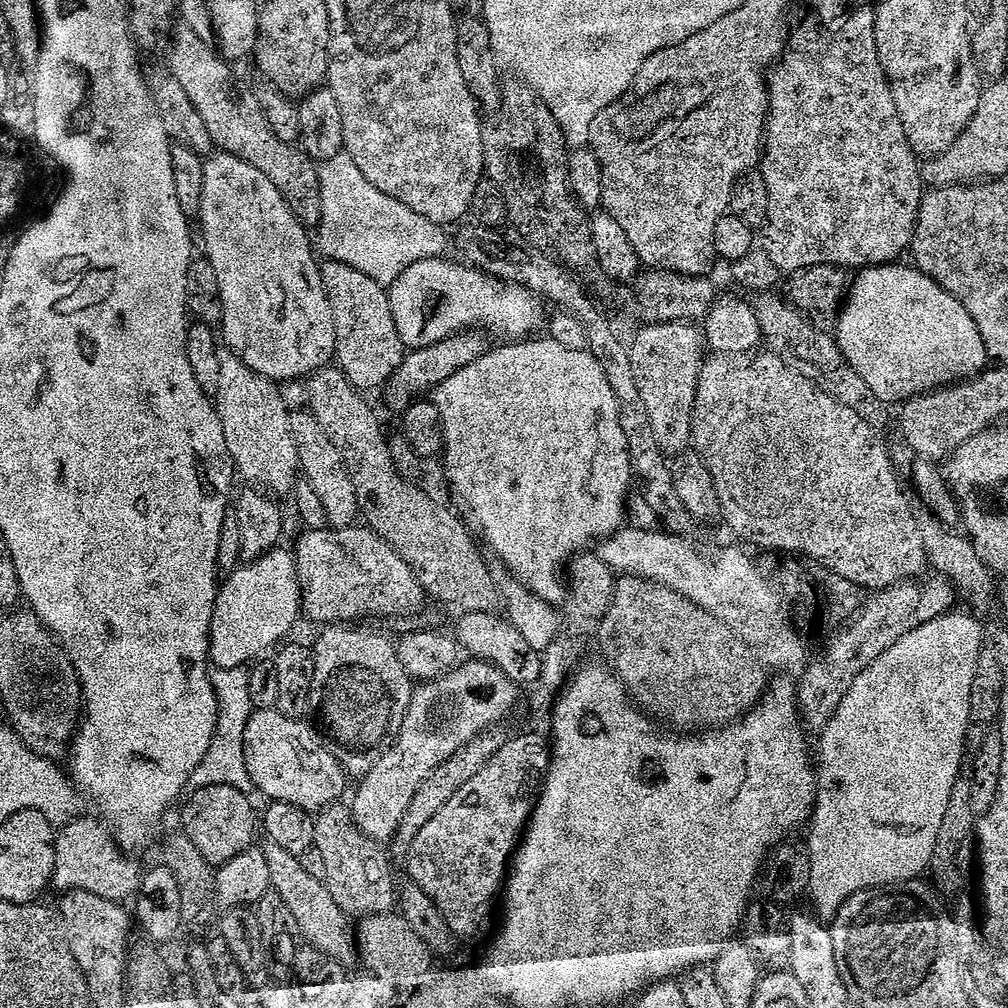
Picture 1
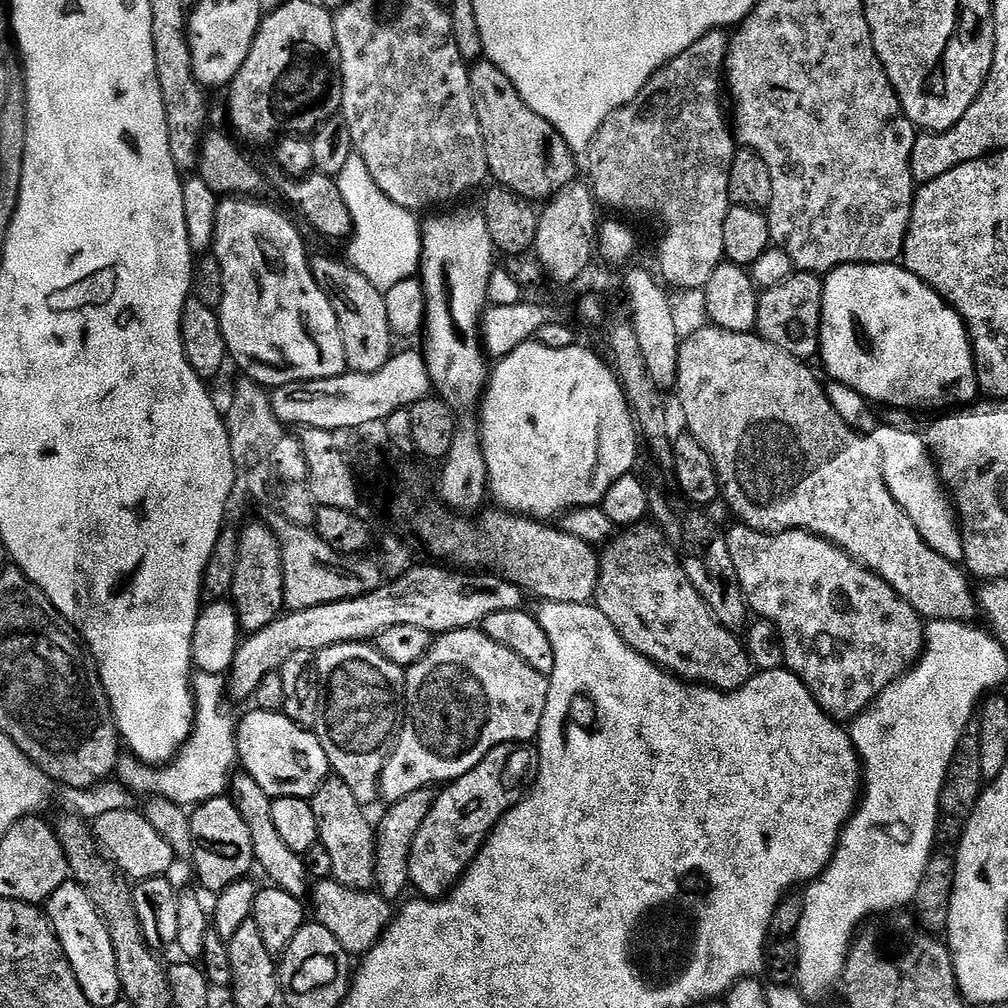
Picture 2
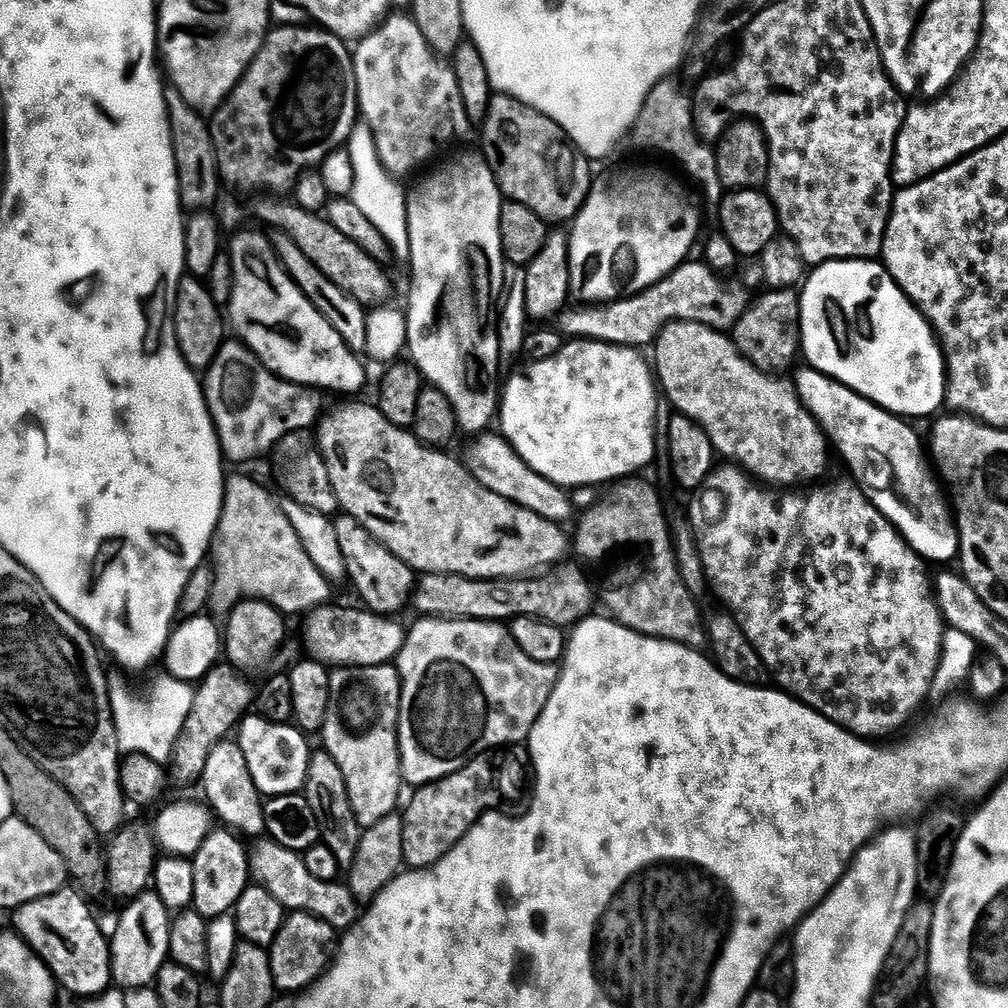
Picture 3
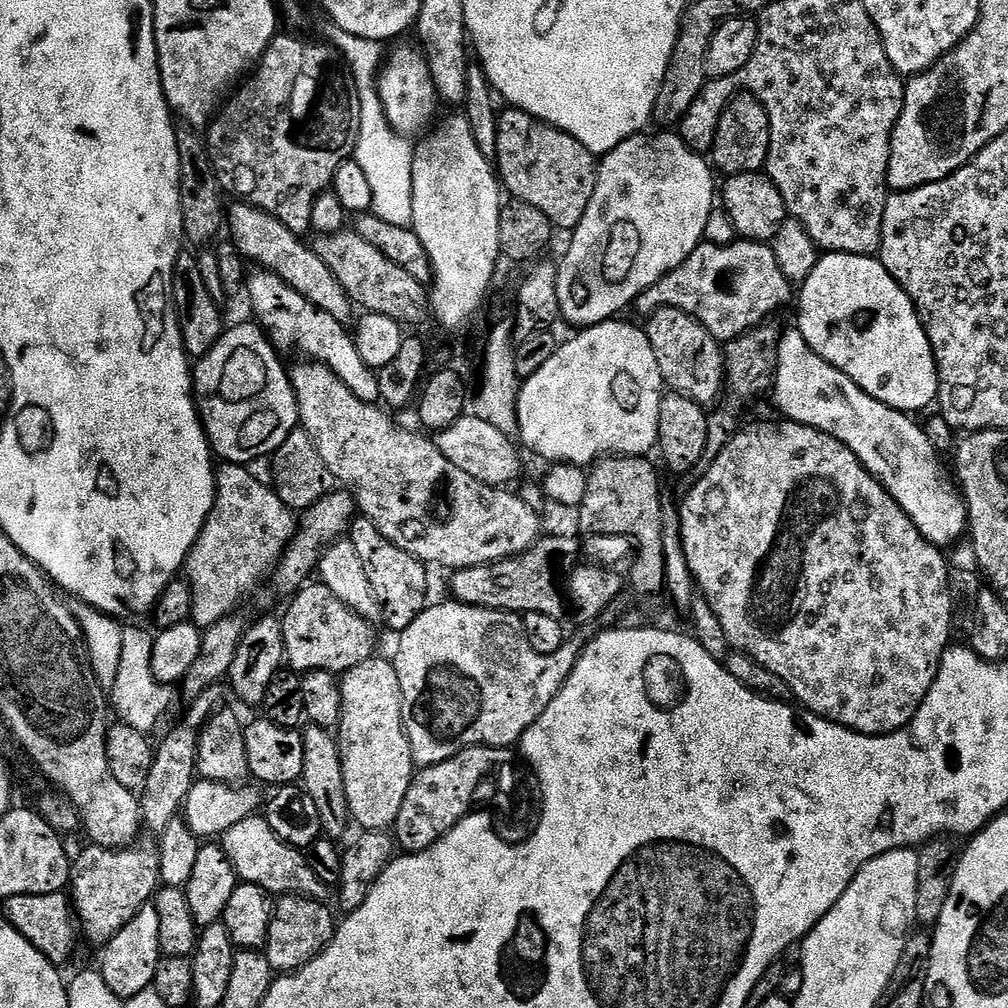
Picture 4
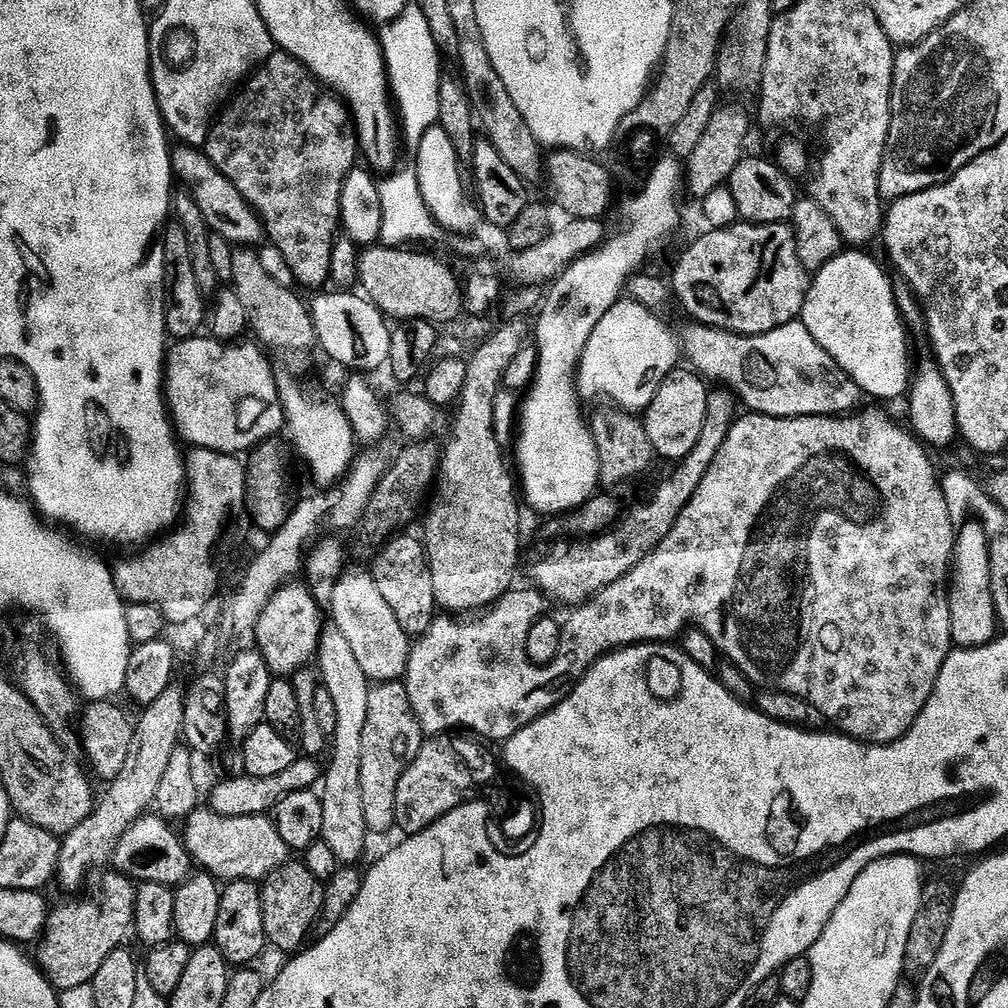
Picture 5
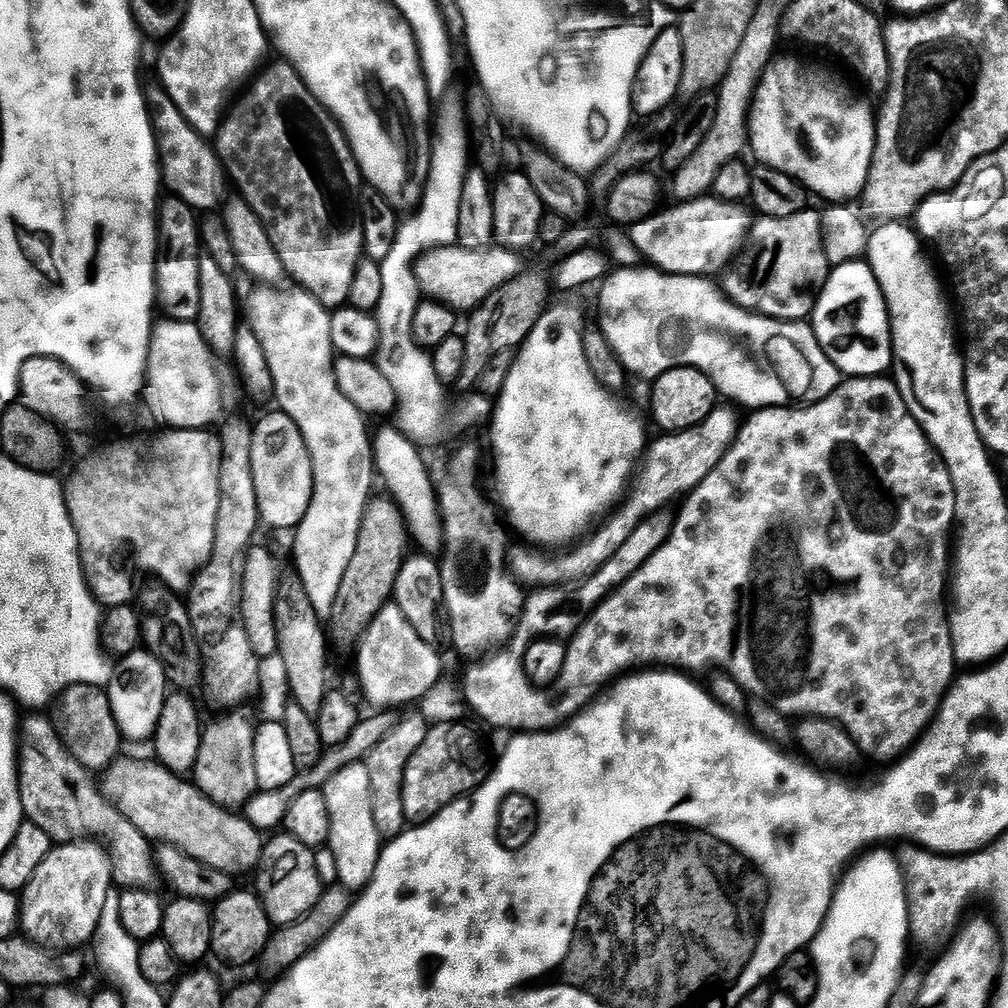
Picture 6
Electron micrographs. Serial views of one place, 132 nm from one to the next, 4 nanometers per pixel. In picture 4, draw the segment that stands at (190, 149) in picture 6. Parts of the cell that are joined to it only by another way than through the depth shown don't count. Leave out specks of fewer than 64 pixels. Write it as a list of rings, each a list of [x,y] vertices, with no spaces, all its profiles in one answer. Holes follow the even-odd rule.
[[[243,202],[233,203],[233,208],[226,212],[226,232],[229,232],[231,243],[236,245],[236,249],[245,261],[252,260],[265,272],[273,272],[282,282],[286,282],[302,298],[310,301],[315,308],[330,314],[330,318],[341,322],[348,322],[353,319],[352,311],[354,305],[352,299],[346,294],[346,290],[330,274],[326,262],[318,258],[318,254],[311,247],[308,248],[303,243],[301,237],[296,236],[278,218],[266,215],[260,208],[253,208],[251,204]]]

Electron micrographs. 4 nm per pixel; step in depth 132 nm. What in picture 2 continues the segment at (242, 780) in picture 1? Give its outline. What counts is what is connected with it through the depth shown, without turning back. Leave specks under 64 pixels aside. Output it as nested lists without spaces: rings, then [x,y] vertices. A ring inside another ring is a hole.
[[[197,671],[192,677],[192,692],[196,695],[196,724],[192,728],[192,736],[184,745],[182,752],[186,757],[177,758],[164,767],[144,764],[131,754],[121,755],[116,762],[115,779],[127,786],[128,791],[140,798],[159,798],[170,800],[181,806],[199,806],[210,798],[218,798],[229,791],[232,777],[237,771],[238,764],[232,760],[196,760],[200,755],[212,756],[225,748],[229,754],[236,751],[237,717],[232,717],[228,709],[230,705],[230,689],[227,679],[218,674]],[[220,736],[225,736],[224,744]],[[144,796],[144,797],[143,797]]]

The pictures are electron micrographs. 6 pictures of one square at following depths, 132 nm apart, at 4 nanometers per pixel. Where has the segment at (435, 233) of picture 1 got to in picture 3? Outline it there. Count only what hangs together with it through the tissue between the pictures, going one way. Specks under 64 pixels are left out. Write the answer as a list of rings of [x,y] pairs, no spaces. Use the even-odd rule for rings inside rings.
[[[360,122],[352,129],[351,136],[346,141],[346,150],[350,154],[350,162],[354,168],[354,180],[350,198],[374,222],[378,234],[388,241],[389,245],[400,246],[408,243],[408,201],[406,199],[405,189],[400,189],[397,179],[382,166],[377,156],[376,143],[372,137],[372,131],[368,125]]]

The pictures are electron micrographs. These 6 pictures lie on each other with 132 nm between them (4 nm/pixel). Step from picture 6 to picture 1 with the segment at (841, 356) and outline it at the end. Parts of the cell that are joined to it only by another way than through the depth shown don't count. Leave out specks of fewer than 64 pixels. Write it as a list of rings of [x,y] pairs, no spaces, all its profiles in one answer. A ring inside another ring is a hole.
[[[893,262],[883,266],[868,266],[859,273],[860,276],[855,277],[854,283],[851,285],[850,291],[846,297],[846,303],[840,313],[840,322],[838,325],[838,341],[842,354],[848,360],[850,366],[854,368],[862,376],[863,381],[867,383],[878,398],[884,400],[888,406],[900,406],[905,402],[912,400],[915,396],[922,396],[926,392],[934,392],[951,385],[961,383],[966,380],[973,380],[975,376],[979,376],[981,372],[989,367],[990,361],[988,351],[982,342],[982,334],[978,330],[978,326],[974,322],[974,318],[970,318],[970,314],[954,299],[944,288],[940,288],[932,281],[925,272],[920,271],[915,266],[909,268],[899,268],[899,263]]]

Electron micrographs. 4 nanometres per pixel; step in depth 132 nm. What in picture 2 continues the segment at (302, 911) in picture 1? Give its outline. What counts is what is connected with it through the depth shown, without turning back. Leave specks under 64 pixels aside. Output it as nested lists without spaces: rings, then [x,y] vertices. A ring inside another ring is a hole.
[[[240,770],[232,777],[230,799],[238,806],[238,810],[242,814],[242,819],[246,821],[246,826],[250,829],[250,842],[254,842],[254,854],[256,855],[254,864],[257,869],[261,868],[268,875],[267,883],[271,887],[286,890],[286,894],[294,894],[301,898],[307,897],[310,892],[310,877],[304,865],[303,855],[290,850],[290,846],[286,846],[286,842],[282,842],[282,838],[278,834],[278,829],[274,827],[274,817],[270,815],[273,797],[268,796],[266,790],[262,790],[262,786],[258,786],[258,782],[254,782],[254,778],[250,778],[248,772]]]

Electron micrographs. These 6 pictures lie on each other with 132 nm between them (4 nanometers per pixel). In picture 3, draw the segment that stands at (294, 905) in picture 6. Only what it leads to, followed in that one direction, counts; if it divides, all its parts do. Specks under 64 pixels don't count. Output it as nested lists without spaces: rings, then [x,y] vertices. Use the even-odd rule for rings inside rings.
[[[292,912],[282,930],[278,930],[278,938],[274,938],[271,948],[267,949],[277,989],[284,994],[299,994],[313,987],[327,972],[337,948],[337,929],[308,912]]]

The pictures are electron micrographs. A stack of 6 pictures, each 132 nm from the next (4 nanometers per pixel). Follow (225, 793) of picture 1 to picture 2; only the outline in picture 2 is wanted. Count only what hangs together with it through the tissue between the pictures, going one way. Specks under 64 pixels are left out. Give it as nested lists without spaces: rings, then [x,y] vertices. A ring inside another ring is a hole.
[[[227,795],[210,798],[191,813],[192,855],[190,863],[196,867],[200,884],[211,894],[218,894],[226,886],[245,879],[253,871],[256,855],[250,842],[250,829],[238,806]]]

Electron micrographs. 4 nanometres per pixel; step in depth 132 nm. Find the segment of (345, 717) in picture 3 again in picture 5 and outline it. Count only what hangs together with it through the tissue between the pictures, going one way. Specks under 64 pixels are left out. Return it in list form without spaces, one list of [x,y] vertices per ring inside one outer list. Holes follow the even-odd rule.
[[[380,682],[373,687],[370,694],[370,710],[366,714],[366,730],[362,730],[362,792],[366,792],[366,808],[370,812],[370,808],[374,806],[374,812],[380,812],[376,804],[378,800],[374,800],[374,804],[370,804],[368,796],[384,796],[384,794],[374,794],[380,792],[380,782],[386,782],[388,788],[392,786],[392,780],[374,780],[374,762],[384,762],[388,760],[388,756],[392,752],[400,752],[400,750],[388,750],[388,748],[408,748],[402,750],[404,756],[408,752],[408,756],[416,756],[418,750],[424,745],[426,733],[420,728],[418,718],[413,714],[410,706],[410,698],[408,691],[404,689],[403,683],[400,682]]]

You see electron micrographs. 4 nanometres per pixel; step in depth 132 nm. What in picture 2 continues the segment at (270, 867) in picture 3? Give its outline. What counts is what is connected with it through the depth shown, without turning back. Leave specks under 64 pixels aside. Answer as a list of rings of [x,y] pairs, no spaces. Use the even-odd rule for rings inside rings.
[[[317,879],[310,892],[310,908],[316,911],[315,923],[326,926],[349,957],[360,958],[367,954],[384,935],[394,919],[394,908],[379,891],[359,892],[342,886],[334,879]]]

